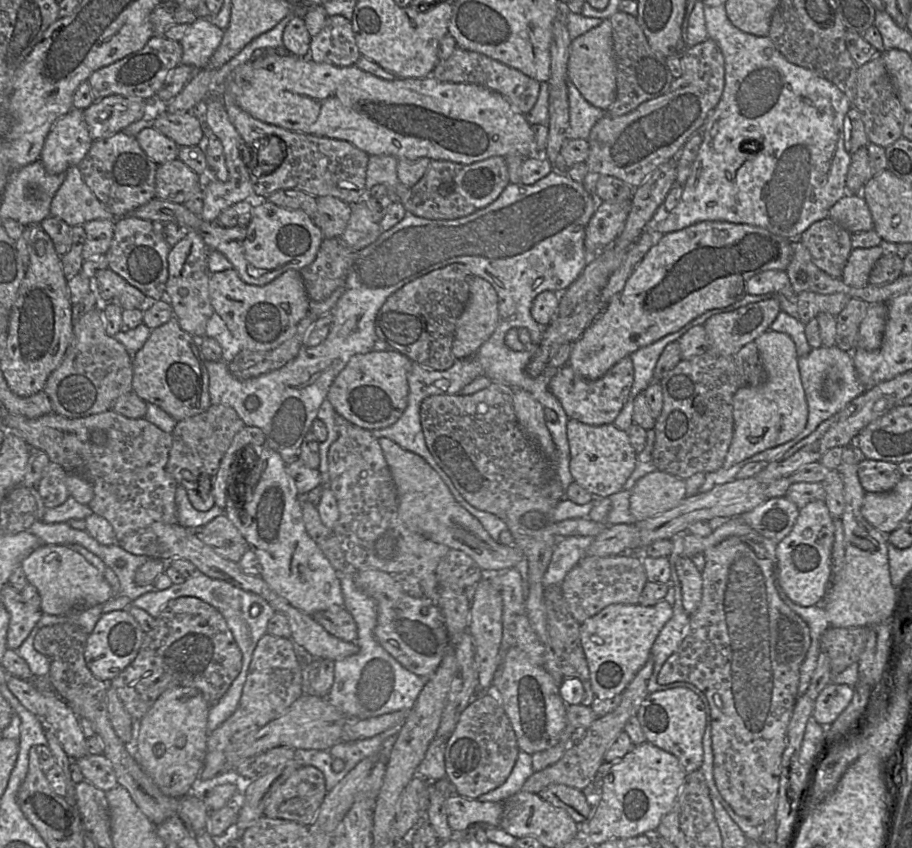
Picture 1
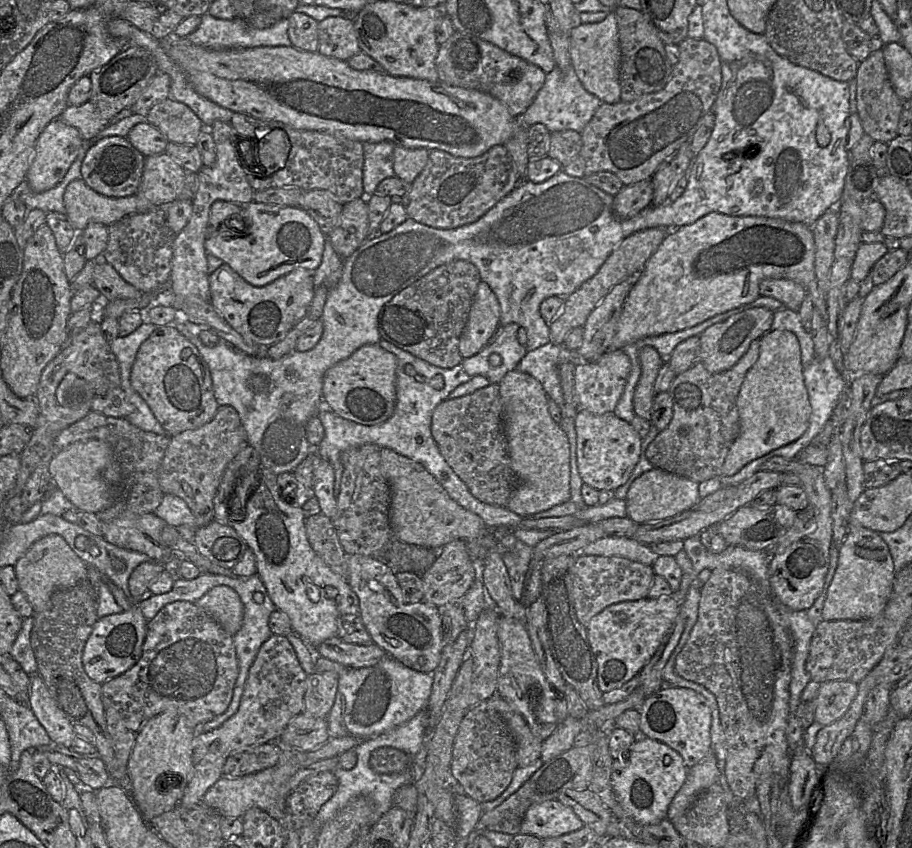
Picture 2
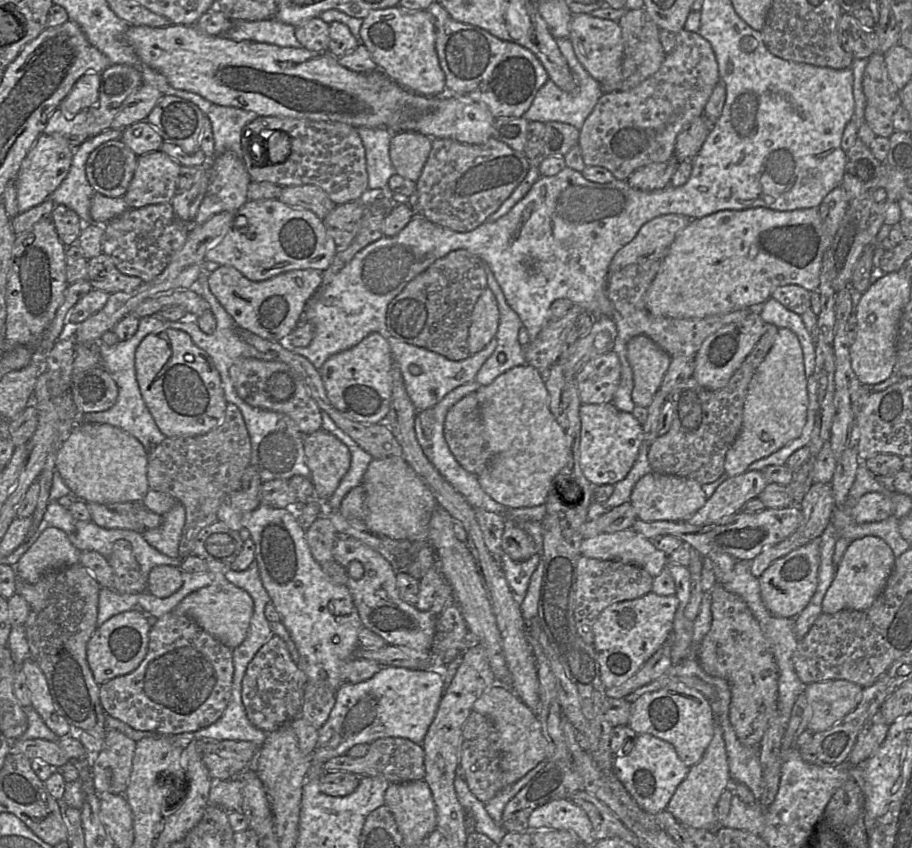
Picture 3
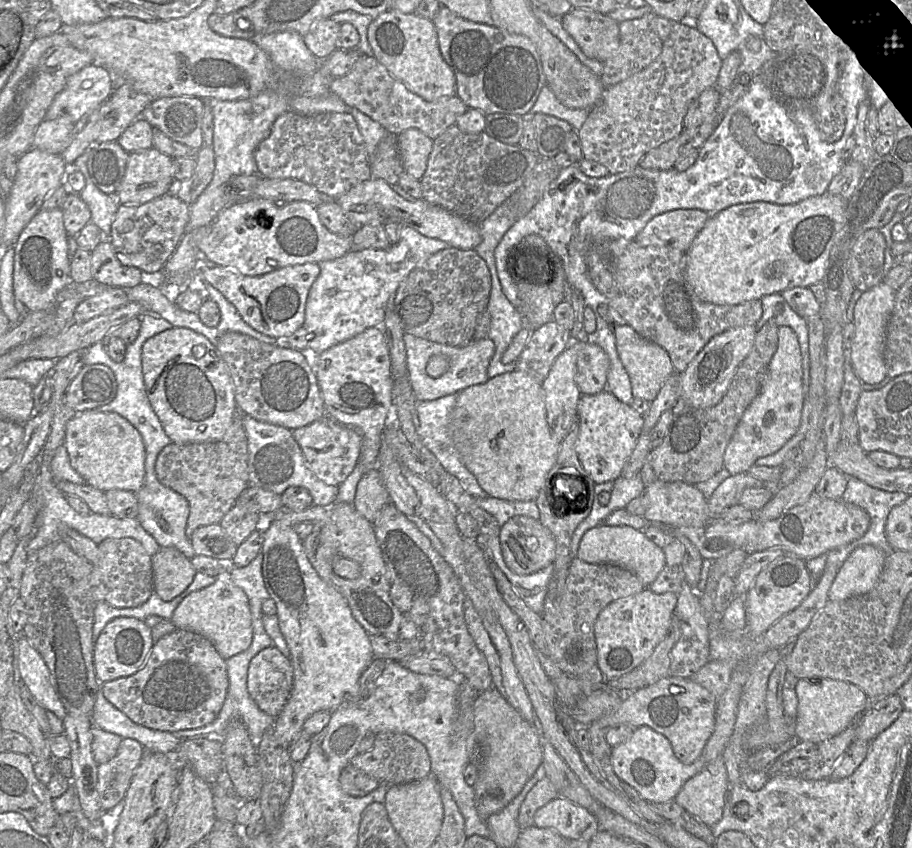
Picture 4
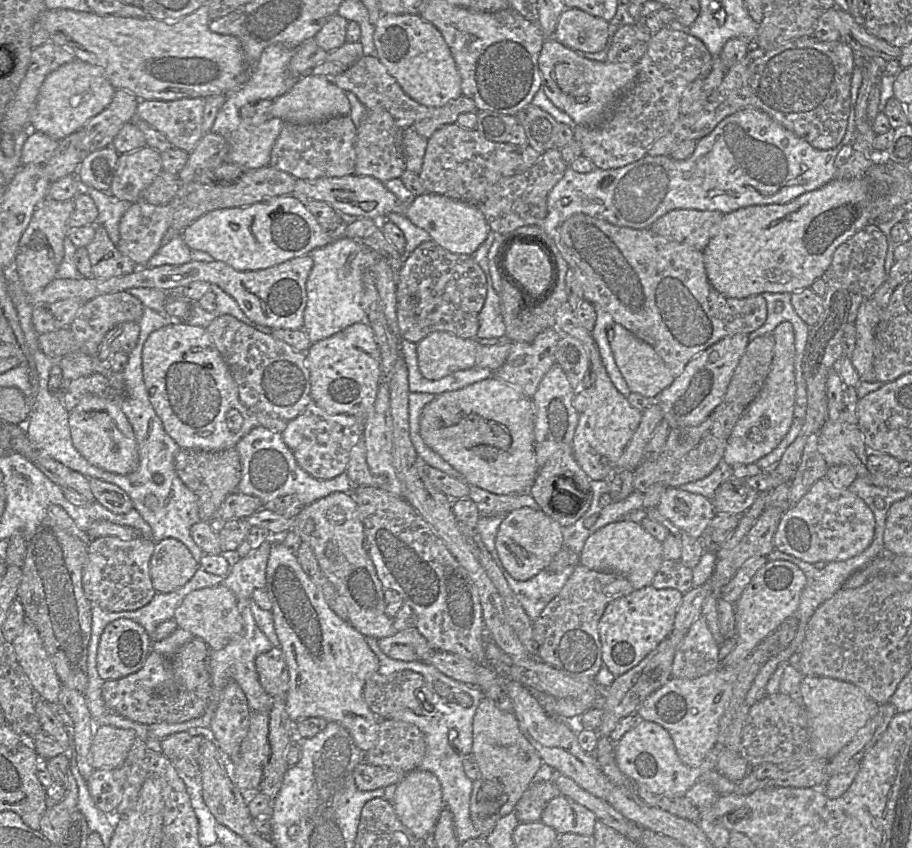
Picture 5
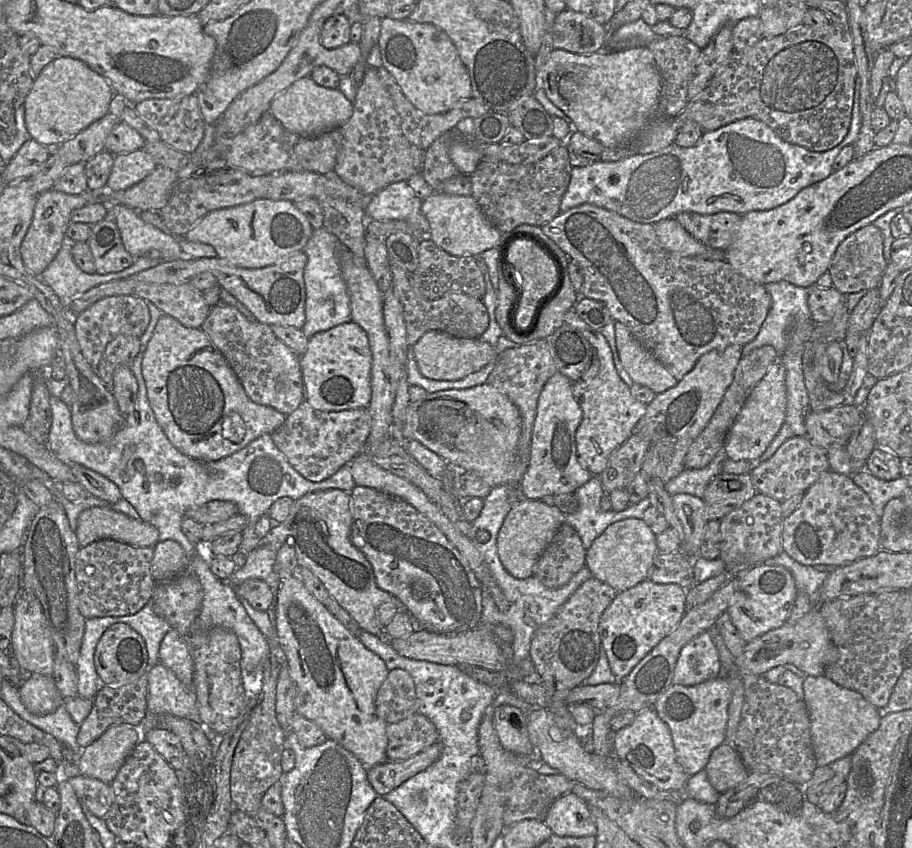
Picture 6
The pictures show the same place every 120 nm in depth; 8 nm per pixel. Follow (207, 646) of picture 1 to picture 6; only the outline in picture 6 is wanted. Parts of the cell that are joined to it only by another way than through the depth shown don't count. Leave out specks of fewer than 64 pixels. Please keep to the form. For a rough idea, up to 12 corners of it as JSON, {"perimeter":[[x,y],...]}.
{"perimeter":[[147,674],[98,691],[80,725],[87,747],[111,725],[138,726],[147,713]]}

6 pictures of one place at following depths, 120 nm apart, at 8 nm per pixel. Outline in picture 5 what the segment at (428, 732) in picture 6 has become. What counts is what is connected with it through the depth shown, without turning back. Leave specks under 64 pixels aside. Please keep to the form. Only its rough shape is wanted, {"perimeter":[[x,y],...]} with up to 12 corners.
{"perimeter":[[381,719],[363,761],[410,773],[426,752],[414,724]]}

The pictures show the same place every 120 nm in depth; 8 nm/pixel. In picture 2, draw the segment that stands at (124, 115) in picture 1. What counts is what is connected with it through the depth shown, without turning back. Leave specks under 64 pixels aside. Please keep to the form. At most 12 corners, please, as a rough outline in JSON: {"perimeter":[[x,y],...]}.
{"perimeter":[[91,100],[68,105],[60,118],[77,128],[85,143],[112,121]]}

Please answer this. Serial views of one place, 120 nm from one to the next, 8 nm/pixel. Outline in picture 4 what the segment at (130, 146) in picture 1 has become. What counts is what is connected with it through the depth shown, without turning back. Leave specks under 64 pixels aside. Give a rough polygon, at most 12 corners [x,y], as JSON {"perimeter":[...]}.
{"perimeter":[[117,141],[90,147],[87,170],[115,195],[129,153]]}

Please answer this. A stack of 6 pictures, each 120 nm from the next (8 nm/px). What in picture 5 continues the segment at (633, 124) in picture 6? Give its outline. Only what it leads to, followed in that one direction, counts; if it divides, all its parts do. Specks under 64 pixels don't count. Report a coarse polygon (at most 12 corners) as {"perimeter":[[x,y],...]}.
{"perimeter":[[554,38],[542,90],[576,125],[608,120],[636,63],[590,60]]}

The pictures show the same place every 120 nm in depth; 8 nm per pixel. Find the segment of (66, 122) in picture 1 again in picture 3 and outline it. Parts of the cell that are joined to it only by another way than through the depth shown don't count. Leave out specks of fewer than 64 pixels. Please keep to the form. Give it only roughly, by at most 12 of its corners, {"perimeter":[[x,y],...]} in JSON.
{"perimeter":[[41,133],[16,177],[19,213],[50,197],[74,149]]}

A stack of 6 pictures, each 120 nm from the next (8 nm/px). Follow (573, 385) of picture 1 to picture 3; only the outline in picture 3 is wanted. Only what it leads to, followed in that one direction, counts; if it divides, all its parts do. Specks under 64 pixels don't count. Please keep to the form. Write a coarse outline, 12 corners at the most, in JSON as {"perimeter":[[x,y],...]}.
{"perimeter":[[614,351],[576,375],[581,403],[612,403],[621,363]]}

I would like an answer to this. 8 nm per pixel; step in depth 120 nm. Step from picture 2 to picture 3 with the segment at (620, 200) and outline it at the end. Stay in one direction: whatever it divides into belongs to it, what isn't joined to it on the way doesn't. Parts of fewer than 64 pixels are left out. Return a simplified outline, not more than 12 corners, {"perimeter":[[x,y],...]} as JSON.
{"perimeter":[[671,157],[634,171],[628,184],[642,191],[670,185],[679,162]]}

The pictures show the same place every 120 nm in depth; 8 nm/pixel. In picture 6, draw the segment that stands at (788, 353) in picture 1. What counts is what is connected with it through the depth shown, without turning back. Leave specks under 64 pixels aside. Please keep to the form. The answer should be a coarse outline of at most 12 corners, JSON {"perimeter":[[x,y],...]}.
{"perimeter":[[774,363],[726,435],[733,461],[760,462],[785,422],[785,368]]}

